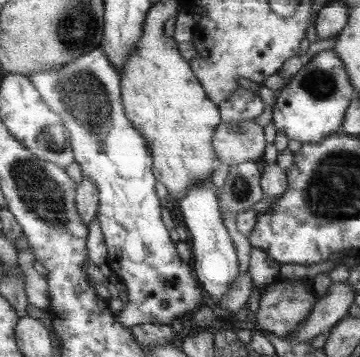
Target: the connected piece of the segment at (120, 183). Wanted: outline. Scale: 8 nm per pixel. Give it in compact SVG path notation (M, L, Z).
M98 48L74 59L73 62L66 62L66 65L60 66L59 69L33 73L27 79L49 105L50 111L61 116L68 144L72 147L74 162L82 171L81 177L94 181L96 185L96 216L107 251L104 270L128 293L127 303L123 304L118 313L118 320L126 327L141 323L168 324L172 323L172 319L180 319L185 313L190 313L200 303L200 291L190 277L190 267L178 259L174 243L168 239L168 231L160 219L160 201L154 193L156 177L153 175L153 157L150 156L144 136L125 115L121 99L121 77L116 68Z

